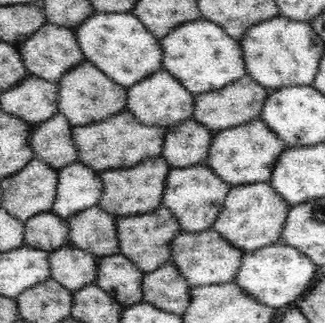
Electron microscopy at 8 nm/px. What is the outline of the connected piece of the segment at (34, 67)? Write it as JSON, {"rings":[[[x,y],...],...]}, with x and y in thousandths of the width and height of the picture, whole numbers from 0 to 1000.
{"rings":[[[157,71],[132,77],[98,115],[86,115],[86,127],[74,127],[74,139],[55,142],[55,161],[86,217],[86,232],[129,241],[148,254],[185,248],[185,238],[197,238],[197,226],[209,226],[215,214],[228,214],[265,189],[225,90]]]}

